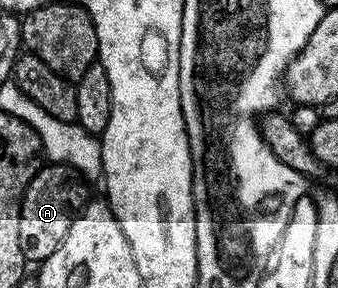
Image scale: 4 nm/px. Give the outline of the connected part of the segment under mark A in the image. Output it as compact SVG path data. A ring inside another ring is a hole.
M64 164L42 165L31 184L27 184L19 212L19 248L23 248L26 263L45 262L47 256L63 244L63 236L67 236L73 219L81 213L81 207L87 201L85 185L86 179L74 167Z

